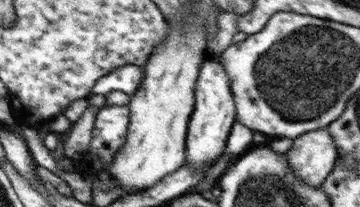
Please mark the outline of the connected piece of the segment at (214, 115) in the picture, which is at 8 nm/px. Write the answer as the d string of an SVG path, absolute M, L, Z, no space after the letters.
M217 57L205 59L195 86L195 107L190 117L186 137L186 162L199 168L215 162L226 148L231 128L236 121L236 109L228 75Z

